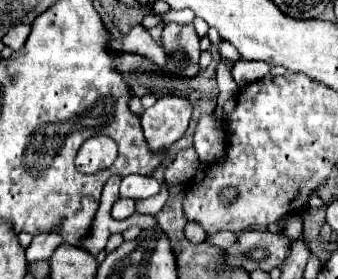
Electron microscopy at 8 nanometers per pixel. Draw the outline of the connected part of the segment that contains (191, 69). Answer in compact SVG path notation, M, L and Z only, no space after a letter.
M176 22L166 24L162 32L162 46L168 56L166 70L170 74L180 74L186 78L198 76L200 38L192 24L176 24Z

